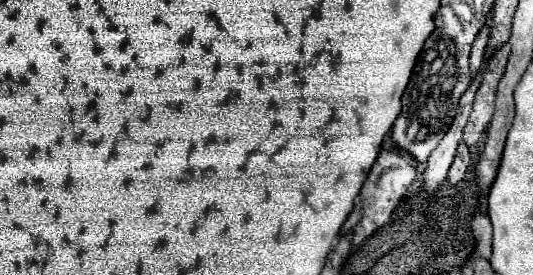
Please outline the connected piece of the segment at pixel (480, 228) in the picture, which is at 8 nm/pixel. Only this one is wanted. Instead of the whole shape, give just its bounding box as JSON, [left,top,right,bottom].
[472,213,492,259]

